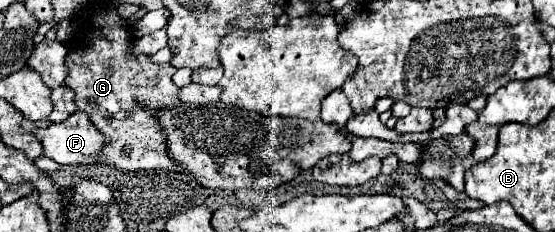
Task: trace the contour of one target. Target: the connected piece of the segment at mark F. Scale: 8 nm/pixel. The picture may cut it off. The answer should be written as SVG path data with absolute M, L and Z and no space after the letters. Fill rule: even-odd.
M75 112L69 120L49 128L37 128L35 136L41 140L45 156L63 166L73 164L81 168L101 164L99 154L109 144L85 112Z

